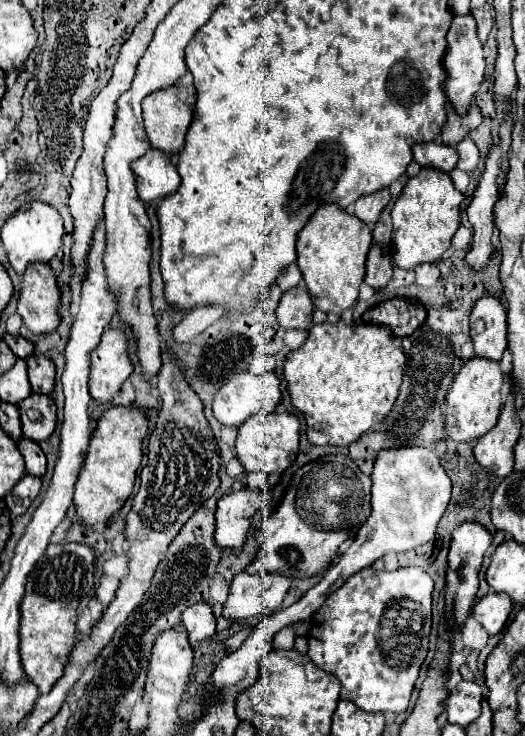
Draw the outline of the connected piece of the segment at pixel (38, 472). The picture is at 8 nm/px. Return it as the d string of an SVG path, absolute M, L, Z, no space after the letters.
M23 436L23 438L19 440L17 448L19 448L19 452L21 452L23 458L25 458L27 474L41 478L41 476L45 474L45 454L43 454L43 450L39 448L39 444L37 444L35 440Z

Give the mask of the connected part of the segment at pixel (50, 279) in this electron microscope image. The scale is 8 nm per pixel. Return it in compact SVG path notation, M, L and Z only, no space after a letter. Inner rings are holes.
M29 264L23 280L21 280L21 296L17 302L17 312L23 316L25 326L33 334L49 334L59 326L59 314L57 308L61 304L61 292L57 288L55 274L49 264Z

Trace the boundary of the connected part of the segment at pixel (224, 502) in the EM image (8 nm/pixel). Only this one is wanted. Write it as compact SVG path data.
M239 490L229 492L217 502L215 512L215 546L221 550L239 552L245 544L245 532L249 520L261 508L261 502L267 502L269 496L261 490Z

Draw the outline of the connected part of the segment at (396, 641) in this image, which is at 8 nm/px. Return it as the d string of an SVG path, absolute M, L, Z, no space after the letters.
M369 566L355 572L355 576L347 578L347 584L343 584L339 592L333 592L319 612L311 616L307 656L315 666L339 678L341 698L351 700L365 712L405 712L429 646L431 592L433 580L417 566L397 568L393 572L375 570Z

